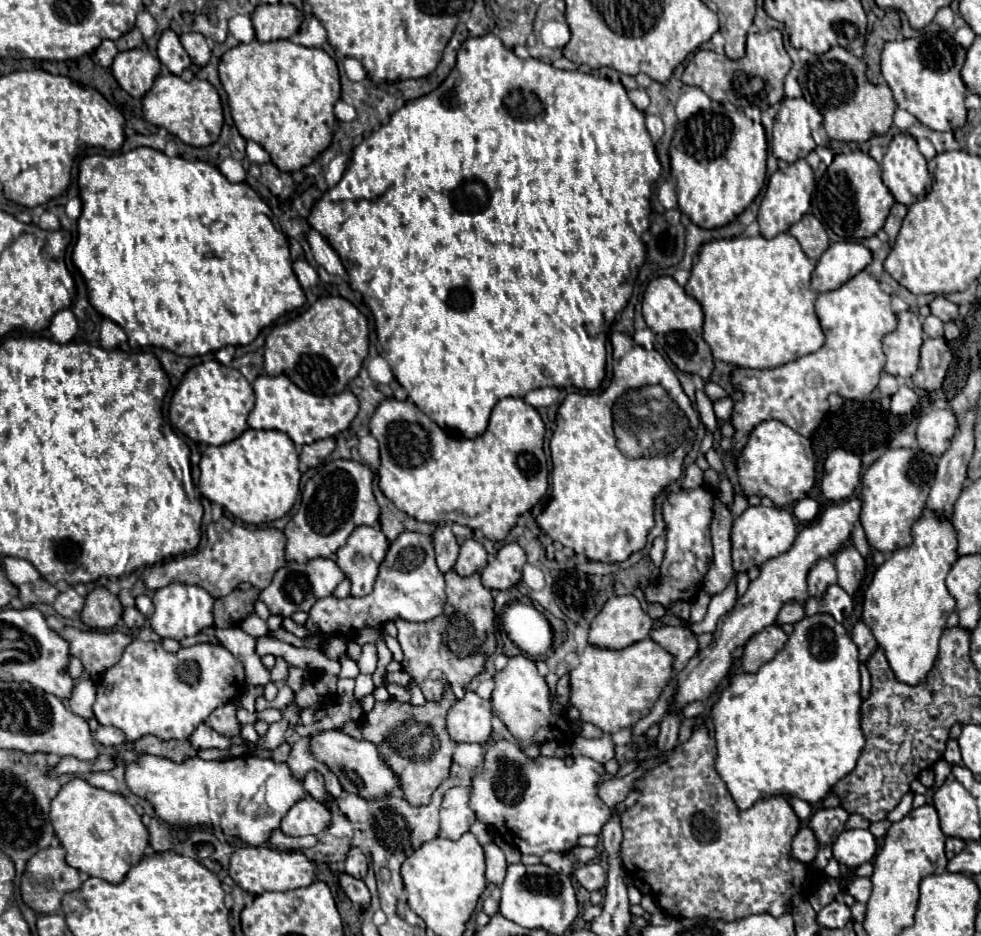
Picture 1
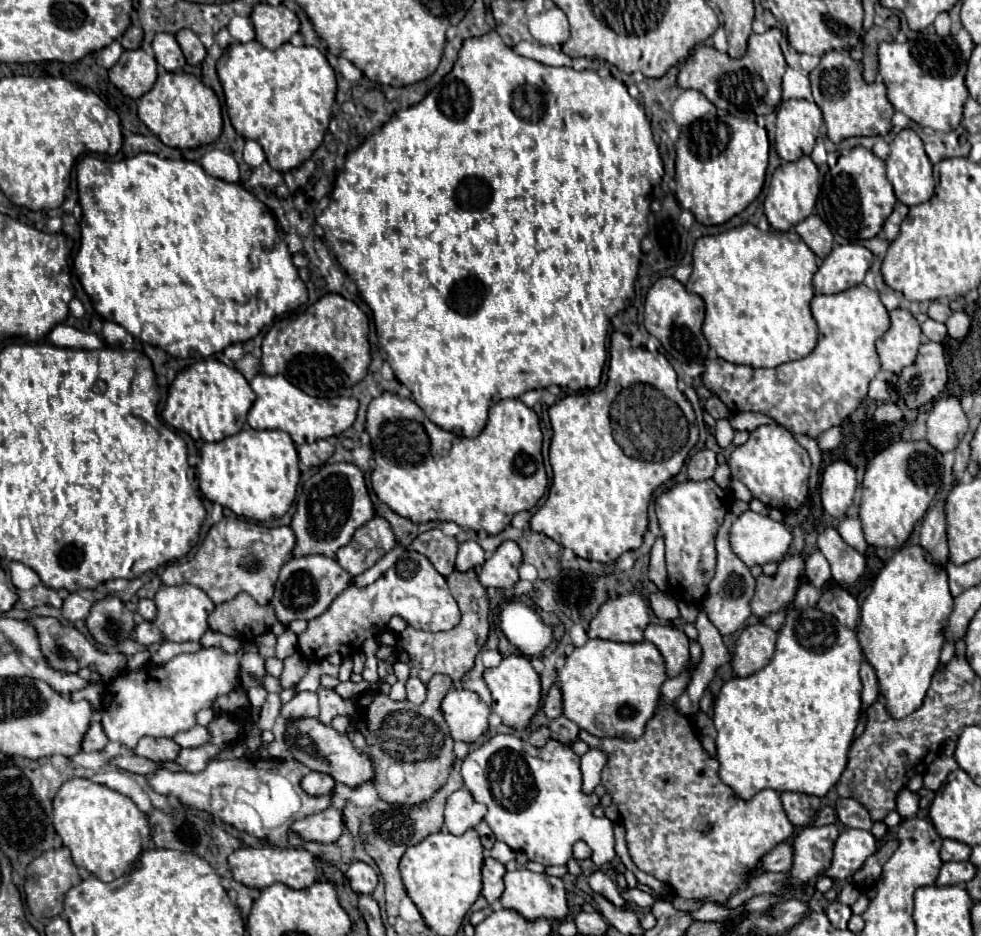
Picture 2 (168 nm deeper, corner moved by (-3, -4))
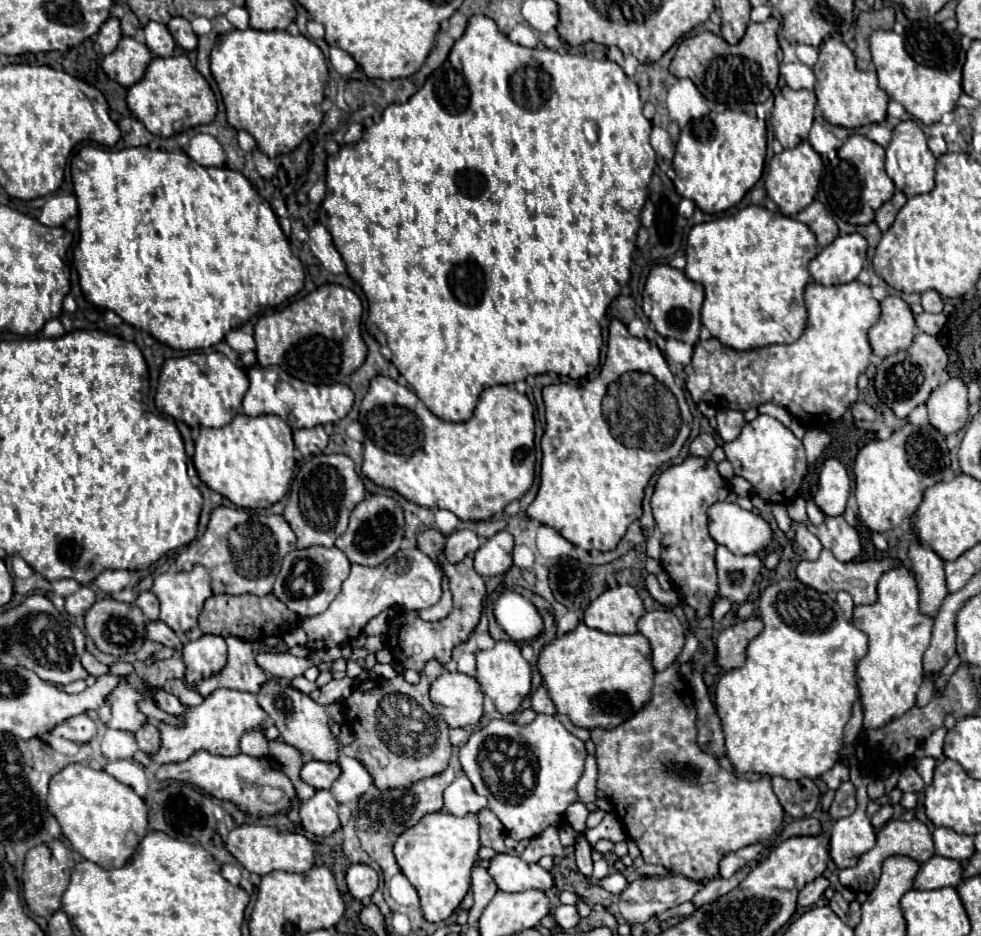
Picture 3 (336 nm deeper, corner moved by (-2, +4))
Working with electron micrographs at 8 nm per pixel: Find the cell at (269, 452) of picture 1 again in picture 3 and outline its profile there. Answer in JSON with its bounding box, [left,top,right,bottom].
[193,414,295,508]

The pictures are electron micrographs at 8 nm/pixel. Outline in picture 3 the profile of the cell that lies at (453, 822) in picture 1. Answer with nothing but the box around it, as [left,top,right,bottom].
[445,772,487,816]

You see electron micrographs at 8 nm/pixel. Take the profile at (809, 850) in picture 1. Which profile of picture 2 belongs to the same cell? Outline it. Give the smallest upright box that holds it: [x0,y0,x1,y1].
[762,842,794,874]

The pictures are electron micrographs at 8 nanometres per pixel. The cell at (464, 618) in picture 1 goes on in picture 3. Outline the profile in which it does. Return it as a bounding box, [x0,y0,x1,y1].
[385,554,485,672]

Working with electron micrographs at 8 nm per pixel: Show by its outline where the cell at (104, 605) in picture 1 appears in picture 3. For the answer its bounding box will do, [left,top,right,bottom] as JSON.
[85,596,147,658]

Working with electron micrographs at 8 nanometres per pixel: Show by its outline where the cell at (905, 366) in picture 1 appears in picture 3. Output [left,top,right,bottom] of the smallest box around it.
[869,296,915,358]

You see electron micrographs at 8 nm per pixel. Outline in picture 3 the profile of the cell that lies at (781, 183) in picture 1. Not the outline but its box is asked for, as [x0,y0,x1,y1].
[765,140,824,216]

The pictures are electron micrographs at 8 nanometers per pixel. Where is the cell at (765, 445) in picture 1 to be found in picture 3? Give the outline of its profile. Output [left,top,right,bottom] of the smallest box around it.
[723,414,807,504]

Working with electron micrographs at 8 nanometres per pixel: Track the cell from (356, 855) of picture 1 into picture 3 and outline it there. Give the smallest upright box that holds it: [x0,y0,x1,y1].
[347,864,379,900]

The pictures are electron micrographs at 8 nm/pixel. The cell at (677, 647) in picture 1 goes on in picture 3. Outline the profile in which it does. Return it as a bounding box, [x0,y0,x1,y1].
[637,610,685,672]

